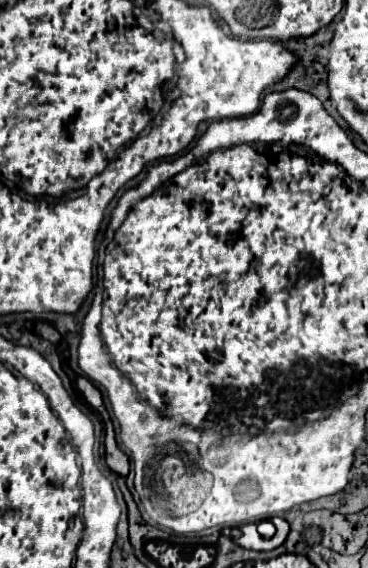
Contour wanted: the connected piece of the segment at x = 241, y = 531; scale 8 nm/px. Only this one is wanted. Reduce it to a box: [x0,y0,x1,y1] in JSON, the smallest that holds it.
[223,518,289,550]

